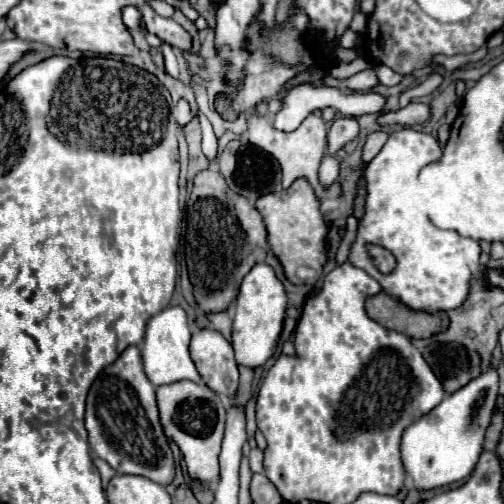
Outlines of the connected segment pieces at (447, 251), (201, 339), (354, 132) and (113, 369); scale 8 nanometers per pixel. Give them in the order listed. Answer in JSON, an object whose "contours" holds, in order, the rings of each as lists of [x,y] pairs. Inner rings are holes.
{"contours":[[[[400,128],[398,132],[390,134],[384,148],[366,168],[366,212],[360,220],[358,236],[348,258],[350,264],[364,268],[372,278],[376,278],[384,292],[392,292],[392,296],[400,296],[400,300],[410,308],[420,308],[426,312],[458,308],[464,302],[464,296],[468,296],[472,274],[480,268],[480,244],[452,232],[442,224],[442,220],[432,220],[432,210],[428,204],[432,198],[426,198],[424,194],[420,170],[432,162],[438,162],[440,156],[442,148],[430,134],[412,128]],[[368,244],[382,246],[394,254],[396,268],[390,274],[378,272],[372,256],[366,250]]],[[[204,328],[192,334],[190,356],[202,382],[222,396],[234,396],[238,388],[238,364],[232,344],[216,330]]],[[[336,118],[328,130],[326,142],[330,150],[340,150],[348,142],[352,142],[358,136],[358,122],[350,118]]],[[[128,346],[116,362],[108,364],[92,382],[86,398],[86,430],[92,452],[106,460],[118,474],[140,474],[158,484],[168,484],[174,478],[174,460],[170,440],[160,428],[156,408],[156,388],[146,378],[140,350]]]]}

